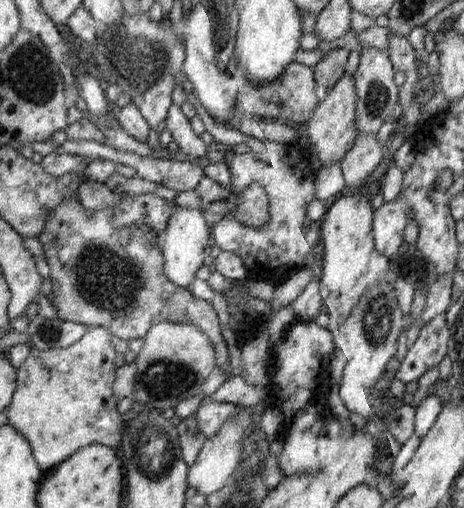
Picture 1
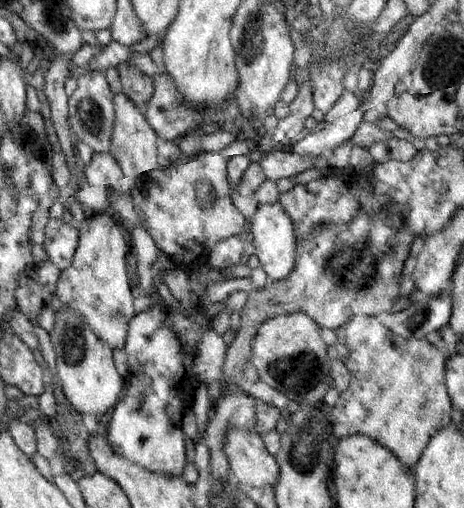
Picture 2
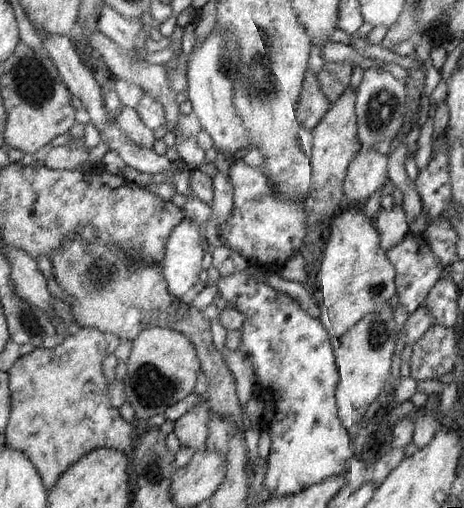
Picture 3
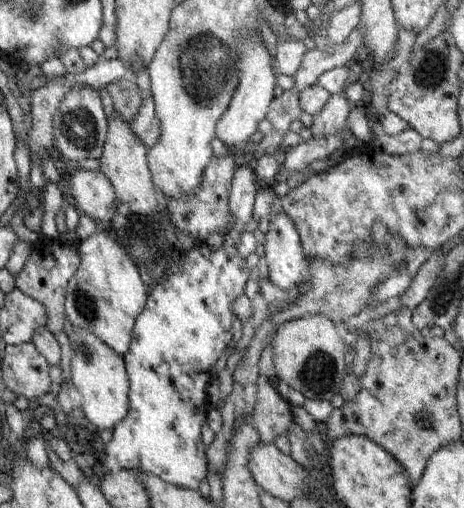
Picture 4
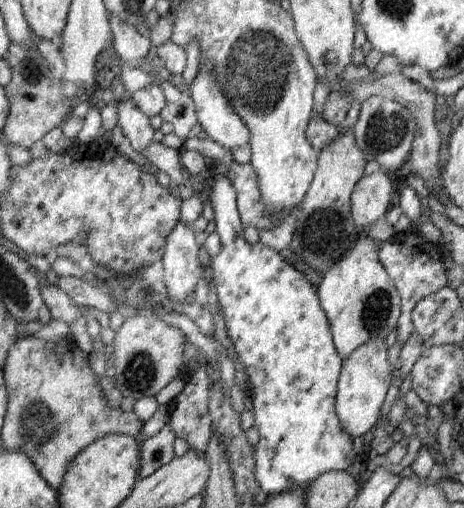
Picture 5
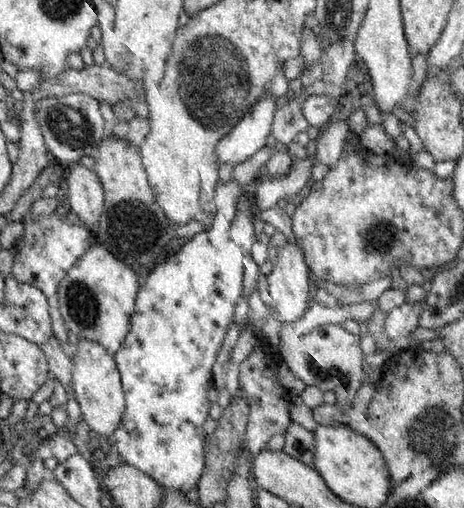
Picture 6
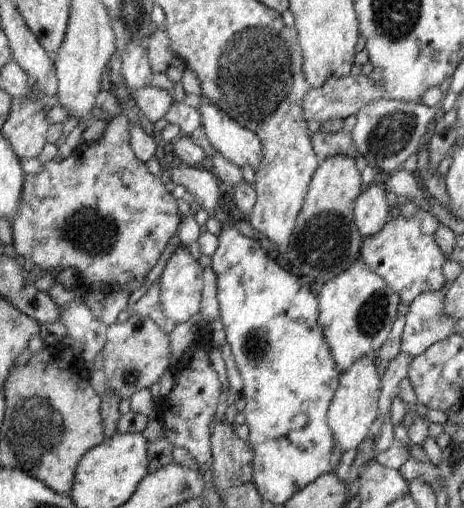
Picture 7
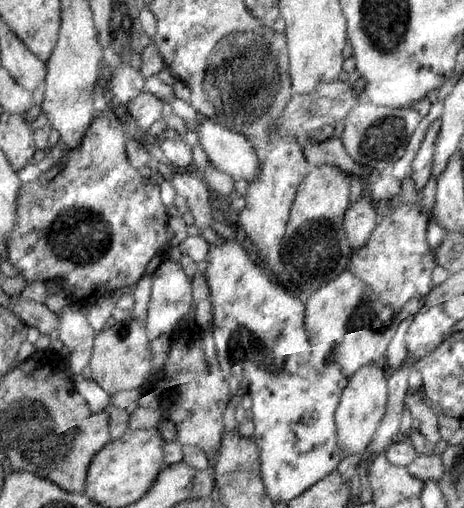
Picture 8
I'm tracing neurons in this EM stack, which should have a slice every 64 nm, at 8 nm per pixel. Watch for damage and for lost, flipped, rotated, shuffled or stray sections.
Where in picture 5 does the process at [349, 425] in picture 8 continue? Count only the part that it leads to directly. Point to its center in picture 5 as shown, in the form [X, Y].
[366, 376]

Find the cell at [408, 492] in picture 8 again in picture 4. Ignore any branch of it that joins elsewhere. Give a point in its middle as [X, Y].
[91, 499]

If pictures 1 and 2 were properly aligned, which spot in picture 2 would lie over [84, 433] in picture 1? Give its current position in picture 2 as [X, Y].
[375, 422]

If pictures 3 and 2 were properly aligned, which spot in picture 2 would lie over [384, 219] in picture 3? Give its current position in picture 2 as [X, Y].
[66, 235]

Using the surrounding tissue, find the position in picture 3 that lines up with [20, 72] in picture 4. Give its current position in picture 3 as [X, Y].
[440, 58]

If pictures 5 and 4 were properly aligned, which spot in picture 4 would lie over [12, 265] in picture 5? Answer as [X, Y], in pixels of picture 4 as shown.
[451, 265]

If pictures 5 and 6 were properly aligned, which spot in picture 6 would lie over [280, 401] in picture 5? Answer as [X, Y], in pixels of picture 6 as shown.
[177, 393]

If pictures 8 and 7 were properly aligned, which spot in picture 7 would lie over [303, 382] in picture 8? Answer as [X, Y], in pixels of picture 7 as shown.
[293, 386]

